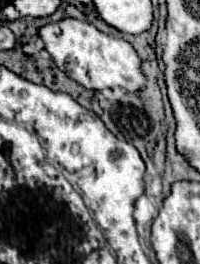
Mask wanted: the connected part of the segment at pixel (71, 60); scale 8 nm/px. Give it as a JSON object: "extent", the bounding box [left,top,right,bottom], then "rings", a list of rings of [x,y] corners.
{"extent":[38,18,144,92],"rings":[[[62,18],[58,22],[50,22],[40,26],[38,30],[46,52],[52,56],[54,64],[72,80],[90,90],[102,90],[120,86],[130,92],[142,90],[144,74],[140,72],[140,58],[134,48],[114,36],[108,36],[96,30],[90,22],[78,18]]]}

